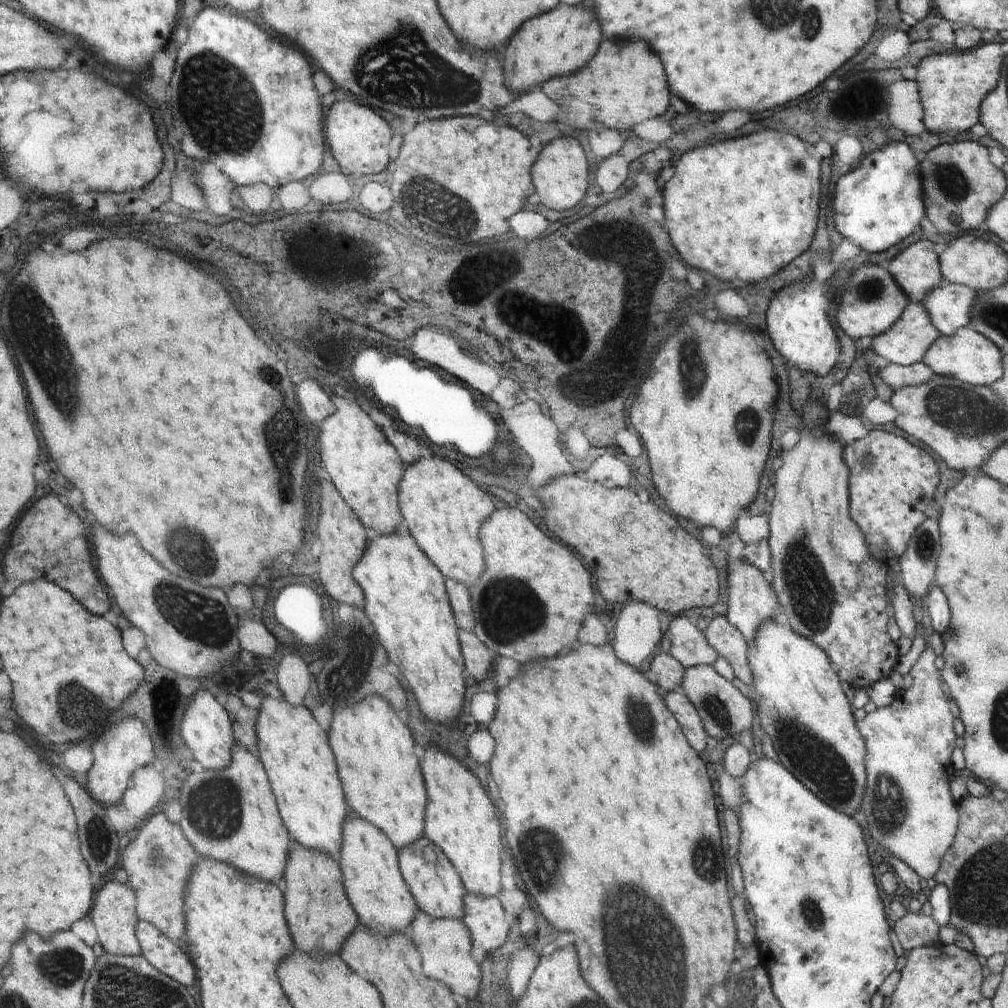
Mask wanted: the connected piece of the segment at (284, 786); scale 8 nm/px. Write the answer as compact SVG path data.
M261 694L255 722L257 755L268 772L270 786L280 807L290 838L312 850L326 850L338 858L342 822L346 818L344 790L336 770L333 747L309 707L294 706L285 700Z

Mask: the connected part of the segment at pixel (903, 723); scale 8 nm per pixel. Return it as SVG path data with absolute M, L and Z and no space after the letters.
M927 638L926 642L929 647L909 672L913 676L912 685L898 691L890 706L877 708L856 722L865 744L867 783L860 810L866 816L868 834L880 844L882 851L905 862L922 880L936 876L947 850L955 841L958 826L958 812L948 788L952 774L950 754L956 740L954 718L948 707L948 698L942 692L934 664L936 656Z

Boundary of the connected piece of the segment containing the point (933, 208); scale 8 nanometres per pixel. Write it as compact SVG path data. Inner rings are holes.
M975 141L941 144L923 151L925 215L942 234L958 234L978 229L988 211L1006 192L1004 173L988 158L988 148Z

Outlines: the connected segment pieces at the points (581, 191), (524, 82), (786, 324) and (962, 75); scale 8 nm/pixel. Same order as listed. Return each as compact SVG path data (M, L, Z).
M572 136L551 140L542 147L541 156L533 166L534 186L537 186L540 203L558 212L574 208L588 190L588 164L578 141Z
M556 6L554 10L532 18L510 38L508 48L504 50L505 83L519 96L526 90L536 89L552 77L575 73L592 60L602 42L602 30L596 20L596 14L580 6Z
M816 280L794 283L783 288L768 306L768 332L776 352L784 360L788 360L788 364L792 362L796 368L812 372L816 376L826 376L838 362L840 354L840 346L828 316L828 312L834 312L834 308L828 306L828 293L832 298L832 286L818 286Z
M984 43L974 50L968 52L955 52L946 54L930 55L923 58L917 66L917 77L915 79L918 84L918 92L921 105L923 106L923 123L930 133L945 132L946 130L955 130L958 132L966 132L970 130L978 116L980 116L981 100L997 85L1000 77L1000 64L1005 54L1000 49L1001 44Z

